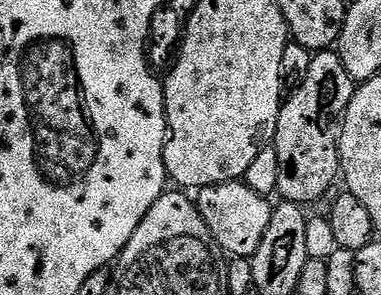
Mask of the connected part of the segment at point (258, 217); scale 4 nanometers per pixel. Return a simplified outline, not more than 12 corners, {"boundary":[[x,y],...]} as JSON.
{"boundary":[[243,181],[195,202],[229,257],[253,256],[274,204]]}

